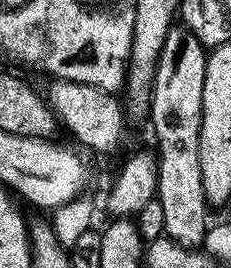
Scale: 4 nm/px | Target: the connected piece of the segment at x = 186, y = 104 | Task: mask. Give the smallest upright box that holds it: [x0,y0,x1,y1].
[149,25,209,249]

